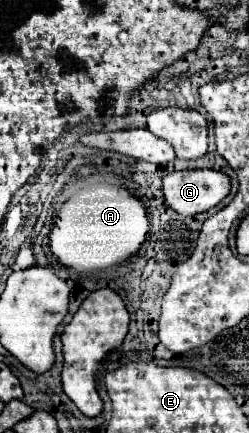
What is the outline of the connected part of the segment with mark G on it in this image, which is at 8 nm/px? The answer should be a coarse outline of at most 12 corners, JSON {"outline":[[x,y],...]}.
{"outline":[[216,170],[164,176],[164,198],[184,216],[208,212],[230,192]]}

